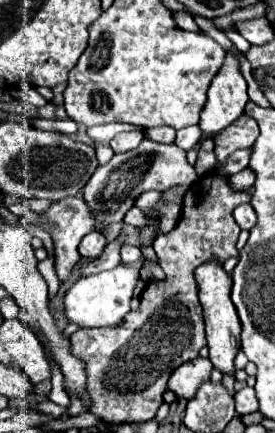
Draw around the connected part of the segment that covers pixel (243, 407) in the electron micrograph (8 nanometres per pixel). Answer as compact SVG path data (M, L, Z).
M243 388L241 392L235 394L235 410L239 416L243 414L251 414L251 412L257 412L259 410L259 404L257 404L257 398L255 398L255 390L253 388Z

